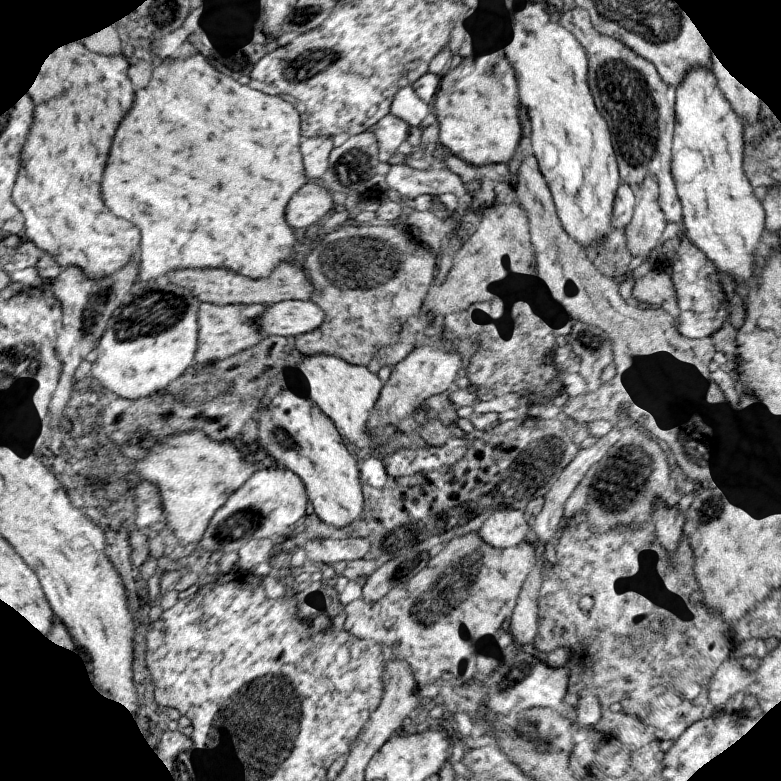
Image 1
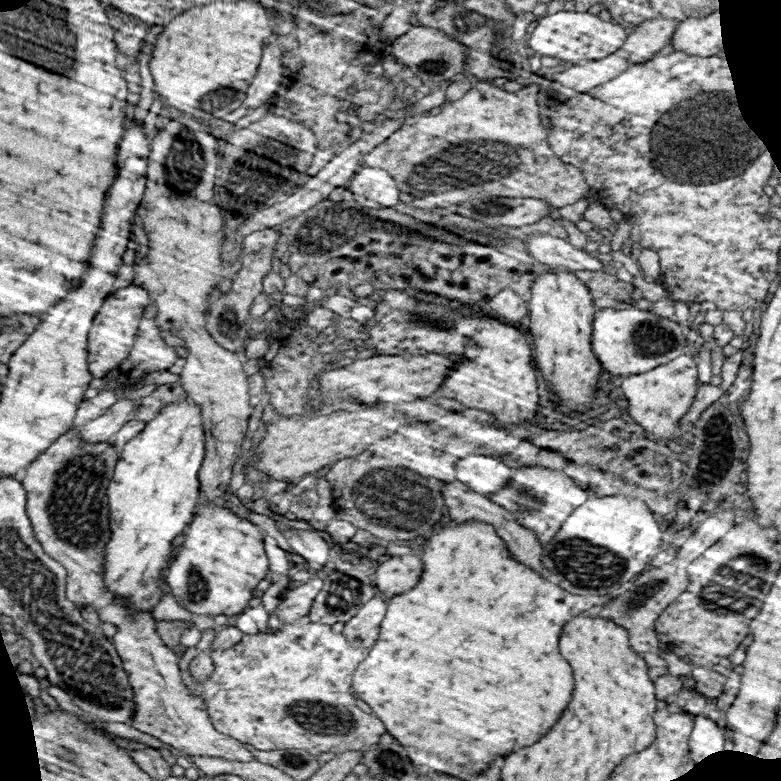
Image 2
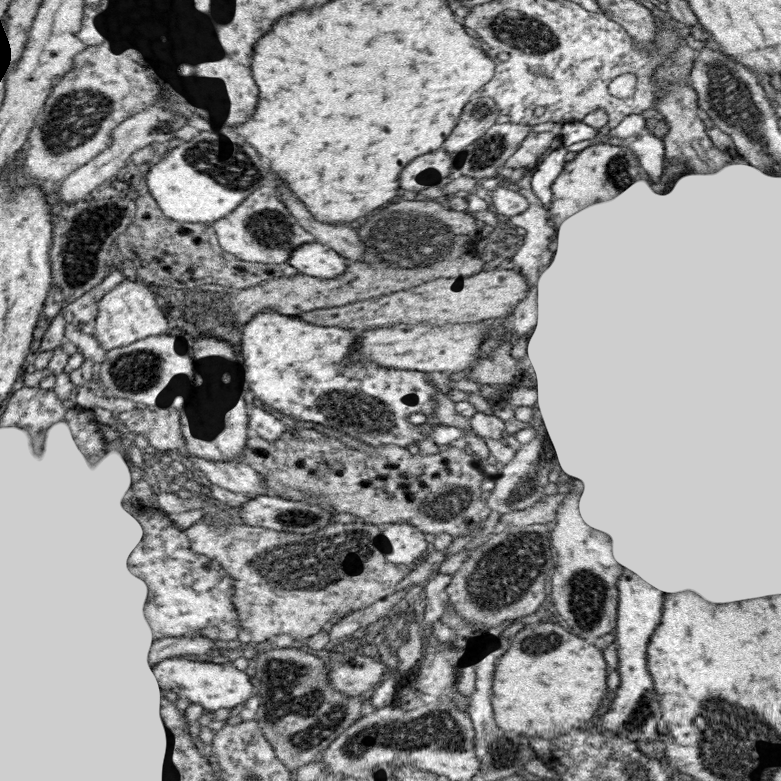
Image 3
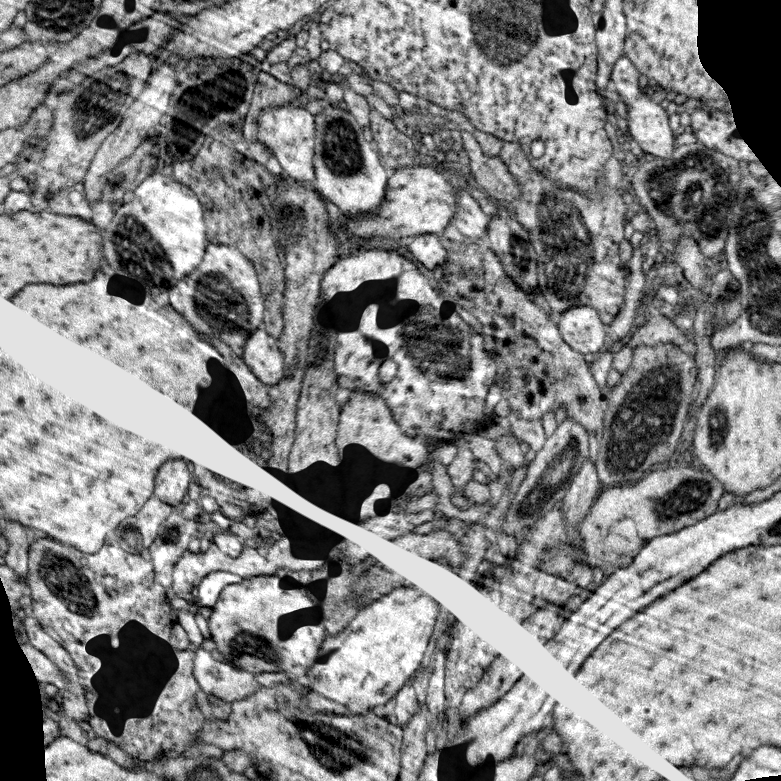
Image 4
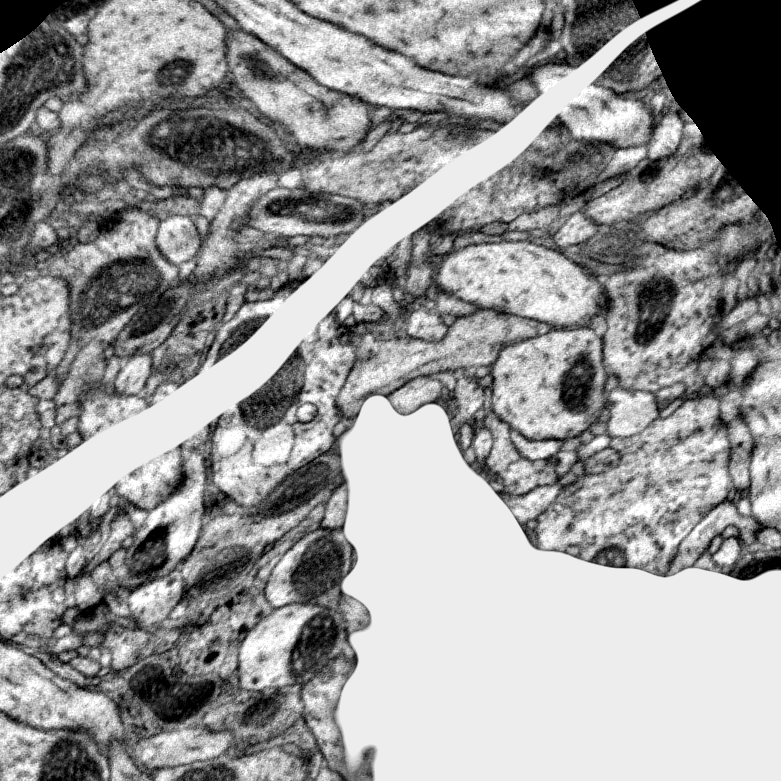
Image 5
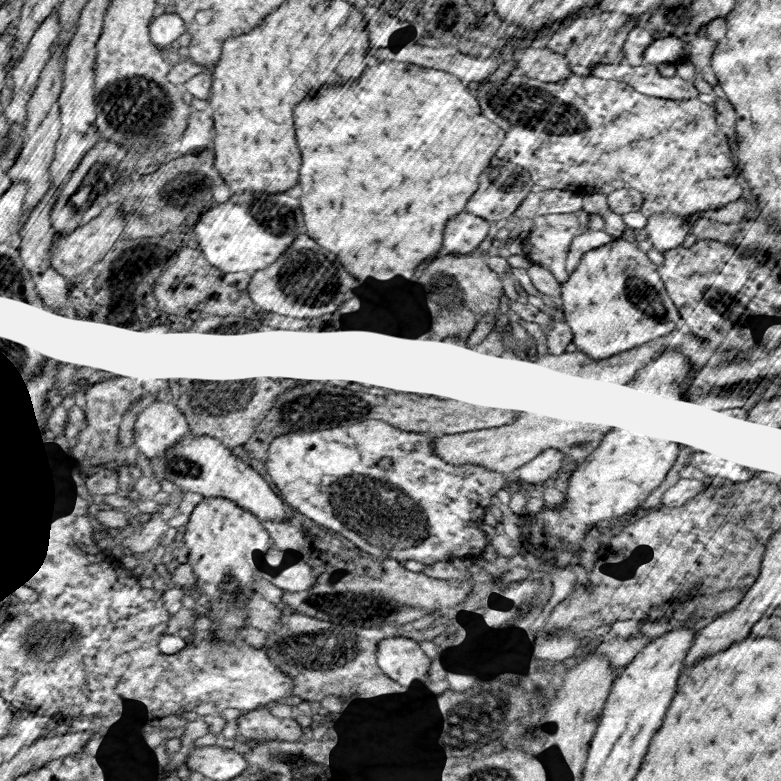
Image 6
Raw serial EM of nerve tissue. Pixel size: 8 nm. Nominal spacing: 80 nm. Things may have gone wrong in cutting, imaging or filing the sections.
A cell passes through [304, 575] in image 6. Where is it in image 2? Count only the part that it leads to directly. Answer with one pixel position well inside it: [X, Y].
[556, 251]

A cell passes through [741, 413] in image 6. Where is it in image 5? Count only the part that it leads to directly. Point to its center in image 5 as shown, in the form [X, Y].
[579, 229]

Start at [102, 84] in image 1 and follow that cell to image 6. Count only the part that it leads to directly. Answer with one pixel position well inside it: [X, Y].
[253, 141]

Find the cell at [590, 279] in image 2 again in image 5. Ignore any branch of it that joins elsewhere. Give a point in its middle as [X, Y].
[120, 528]

